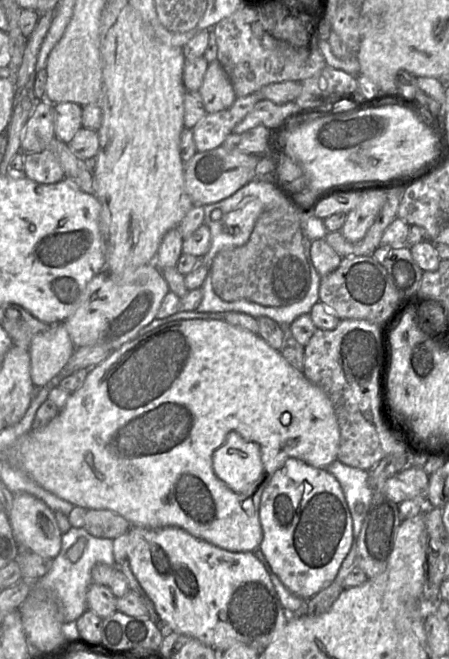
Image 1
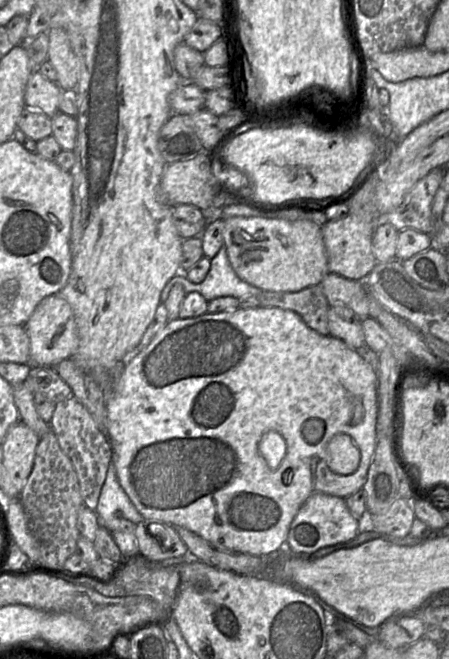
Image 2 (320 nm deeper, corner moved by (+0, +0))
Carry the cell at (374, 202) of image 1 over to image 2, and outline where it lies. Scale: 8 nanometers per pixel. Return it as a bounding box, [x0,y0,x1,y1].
[321,214,377,282]

